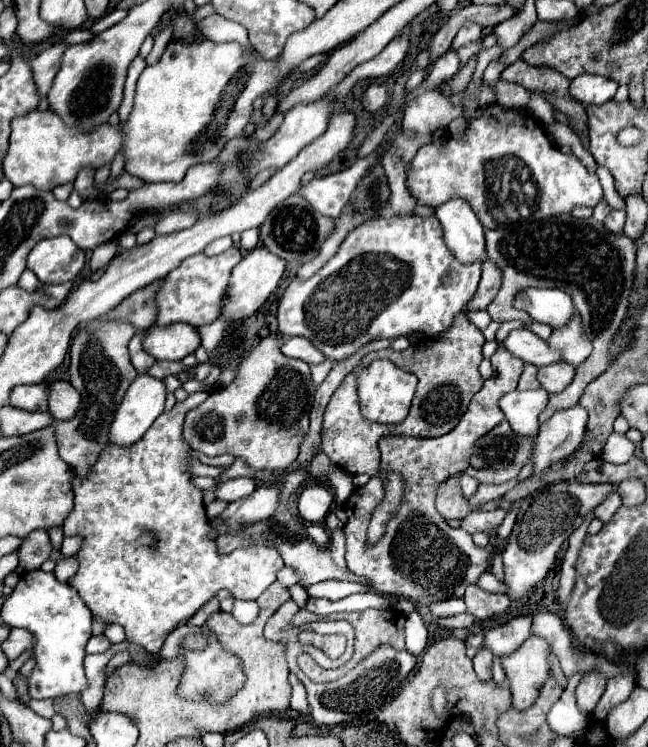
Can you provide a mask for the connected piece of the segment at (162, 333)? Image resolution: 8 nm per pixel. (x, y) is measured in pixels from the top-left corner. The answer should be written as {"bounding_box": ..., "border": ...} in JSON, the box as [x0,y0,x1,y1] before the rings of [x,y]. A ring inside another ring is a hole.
{"bounding_box":[144,324,200,360],"border":[[[170,324],[170,326],[164,326],[164,328],[158,328],[158,326],[152,326],[148,330],[148,336],[144,338],[144,350],[154,356],[156,360],[182,360],[184,356],[196,352],[196,348],[200,346],[200,332],[196,326],[192,324]]]}

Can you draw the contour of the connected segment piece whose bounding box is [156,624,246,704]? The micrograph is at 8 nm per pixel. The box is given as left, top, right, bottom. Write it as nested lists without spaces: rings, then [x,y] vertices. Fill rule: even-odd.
[[[191,625],[178,626],[174,632],[170,632],[170,636],[166,638],[162,650],[156,654],[156,658],[160,660],[174,660],[174,658],[182,658],[184,660],[184,670],[182,670],[182,676],[180,676],[180,684],[178,684],[178,696],[184,698],[184,700],[190,700],[190,702],[202,702],[202,700],[208,700],[210,704],[224,704],[226,700],[230,700],[246,682],[246,676],[244,676],[244,670],[242,670],[242,662],[238,660],[238,656],[230,654],[220,642],[218,638],[214,636],[214,632],[207,628],[206,625],[201,627],[202,630],[197,630],[196,627]],[[194,632],[206,632],[206,636],[210,638],[210,644],[206,650],[202,652],[190,652],[190,650],[184,650],[180,646],[180,640],[184,634],[190,634]]]

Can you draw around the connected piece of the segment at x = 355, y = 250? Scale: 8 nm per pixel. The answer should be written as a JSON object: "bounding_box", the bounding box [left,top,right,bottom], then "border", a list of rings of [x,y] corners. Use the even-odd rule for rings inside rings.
{"bounding_box":[278,216,482,362],"border":[[[390,216],[374,218],[354,228],[332,260],[312,278],[292,278],[278,300],[278,332],[282,336],[308,338],[328,360],[342,362],[362,346],[380,338],[400,338],[412,332],[438,336],[448,330],[454,318],[466,310],[480,282],[482,262],[462,264],[442,240],[436,216]]]}

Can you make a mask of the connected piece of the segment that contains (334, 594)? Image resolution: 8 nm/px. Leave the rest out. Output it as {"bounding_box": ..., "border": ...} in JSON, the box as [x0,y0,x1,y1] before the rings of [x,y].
{"bounding_box":[306,580,376,600],"border":[[[324,580],[320,584],[306,588],[308,596],[312,598],[328,598],[328,600],[342,600],[350,594],[364,594],[364,592],[376,592],[372,586],[362,586],[354,582],[342,582],[342,580]]]}

